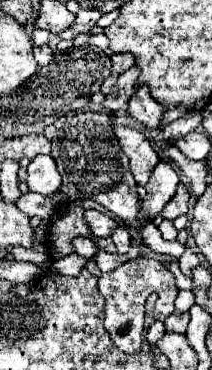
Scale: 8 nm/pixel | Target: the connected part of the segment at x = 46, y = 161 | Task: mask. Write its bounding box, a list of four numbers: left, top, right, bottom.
[27,155,61,195]

